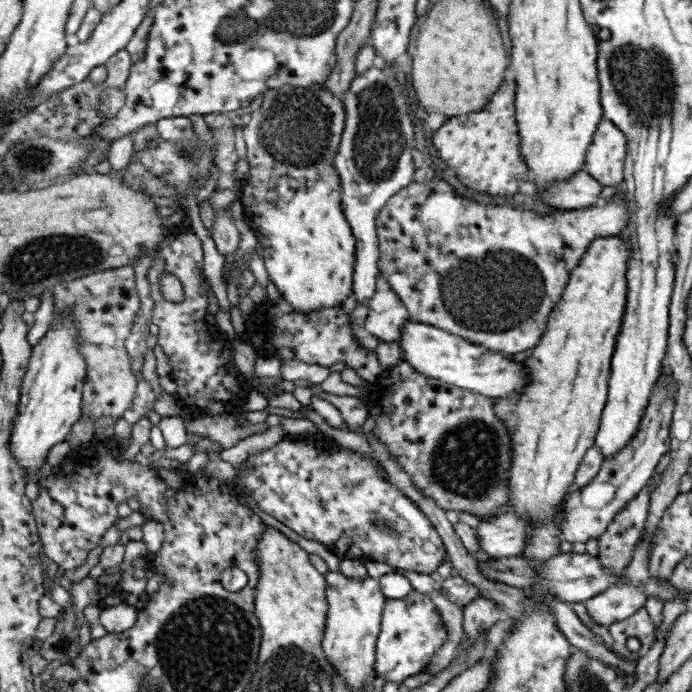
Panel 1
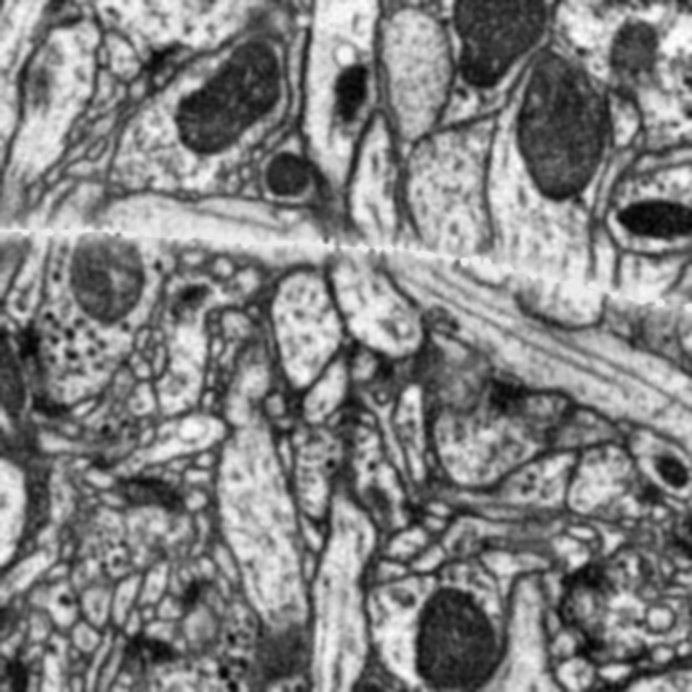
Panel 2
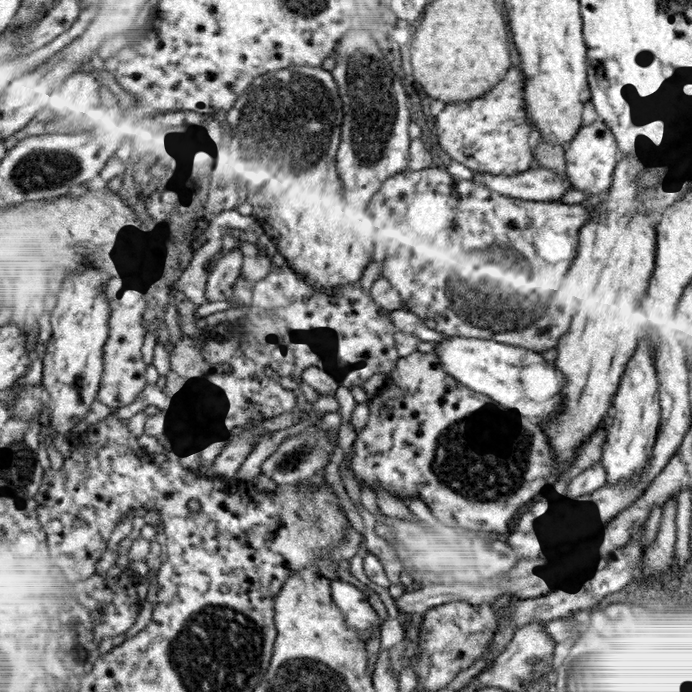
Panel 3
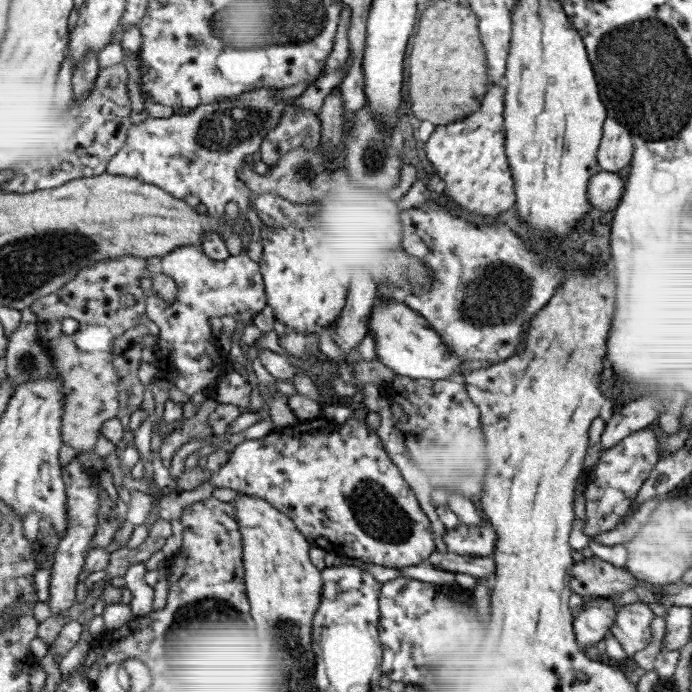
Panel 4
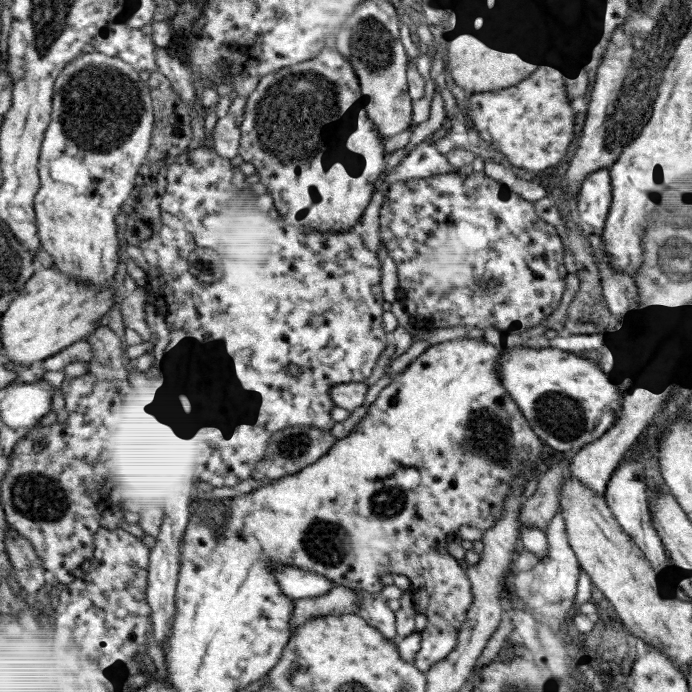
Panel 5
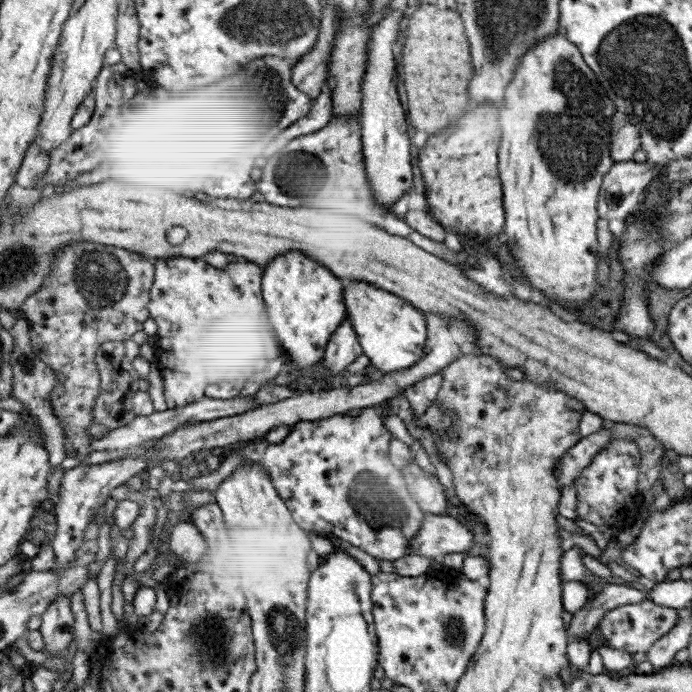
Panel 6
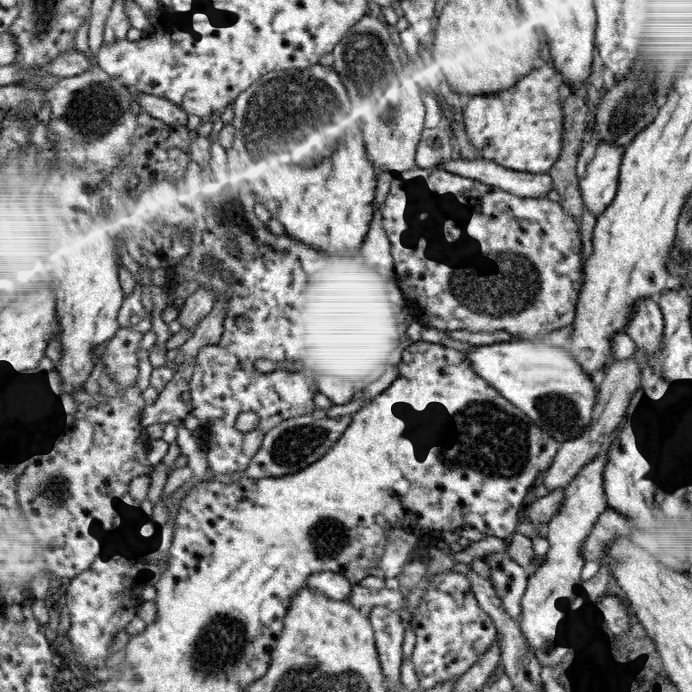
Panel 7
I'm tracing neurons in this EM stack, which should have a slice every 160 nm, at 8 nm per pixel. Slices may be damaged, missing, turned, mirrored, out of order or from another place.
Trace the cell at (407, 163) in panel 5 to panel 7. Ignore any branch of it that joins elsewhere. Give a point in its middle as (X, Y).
(525, 185)

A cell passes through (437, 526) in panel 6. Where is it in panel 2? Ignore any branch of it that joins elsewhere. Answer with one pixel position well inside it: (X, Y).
(402, 547)

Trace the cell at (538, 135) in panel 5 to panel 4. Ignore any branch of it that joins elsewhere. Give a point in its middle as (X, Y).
(468, 154)

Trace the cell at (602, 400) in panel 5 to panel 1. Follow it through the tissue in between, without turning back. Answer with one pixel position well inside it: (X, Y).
(433, 353)

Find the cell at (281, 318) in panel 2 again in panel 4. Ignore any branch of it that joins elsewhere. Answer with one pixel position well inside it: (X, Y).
(308, 277)

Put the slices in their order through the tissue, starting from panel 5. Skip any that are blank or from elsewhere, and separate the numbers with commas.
5, 7, 3, 1, 4, 6, 2

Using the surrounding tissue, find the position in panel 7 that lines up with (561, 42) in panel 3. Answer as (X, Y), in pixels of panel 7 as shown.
(575, 42)

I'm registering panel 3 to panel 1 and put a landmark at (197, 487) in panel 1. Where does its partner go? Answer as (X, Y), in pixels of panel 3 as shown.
(206, 490)

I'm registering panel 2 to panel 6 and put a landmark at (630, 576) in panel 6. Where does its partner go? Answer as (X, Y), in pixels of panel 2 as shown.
(637, 577)

